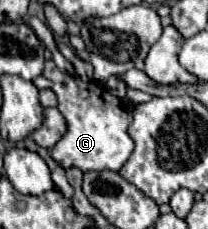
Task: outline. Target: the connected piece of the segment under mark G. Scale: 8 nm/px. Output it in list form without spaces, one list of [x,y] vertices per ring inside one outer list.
[[[53,60],[45,62],[43,76],[53,82],[51,90],[57,94],[57,110],[63,114],[67,122],[67,130],[61,136],[61,140],[51,148],[51,158],[61,164],[65,170],[79,168],[81,172],[101,172],[101,170],[113,170],[117,172],[131,156],[133,152],[133,140],[127,134],[127,126],[131,124],[133,116],[123,108],[123,102],[117,98],[103,98],[103,92],[89,94],[81,92],[77,86],[77,80],[71,74],[61,72]]]

